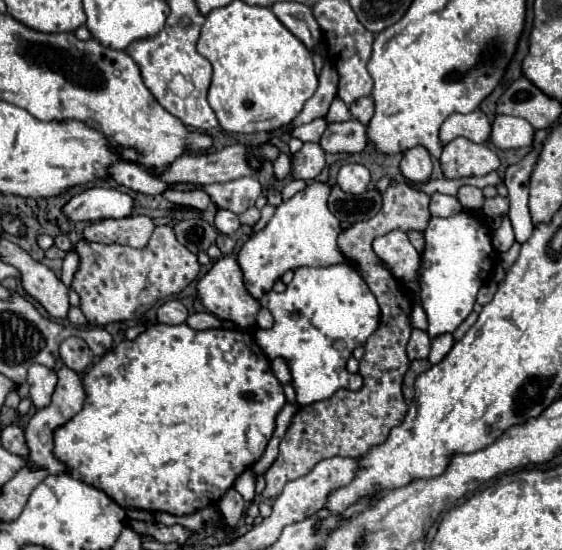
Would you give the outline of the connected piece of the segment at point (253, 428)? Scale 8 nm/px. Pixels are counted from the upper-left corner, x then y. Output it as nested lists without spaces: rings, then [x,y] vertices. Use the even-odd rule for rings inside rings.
[[[151,324],[143,334],[135,340],[123,340],[115,348],[111,348],[95,366],[91,366],[83,378],[85,402],[81,412],[77,412],[69,422],[53,430],[53,456],[67,466],[71,478],[83,480],[101,492],[105,492],[111,500],[115,500],[125,510],[145,510],[145,512],[169,512],[175,516],[187,516],[199,512],[211,504],[217,504],[221,496],[233,486],[235,478],[251,468],[265,452],[265,446],[275,430],[275,416],[285,406],[283,386],[271,372],[269,360],[263,350],[257,346],[255,336],[251,332],[239,332],[237,328],[209,328],[209,330],[193,330],[187,324],[167,326],[167,324]]]

